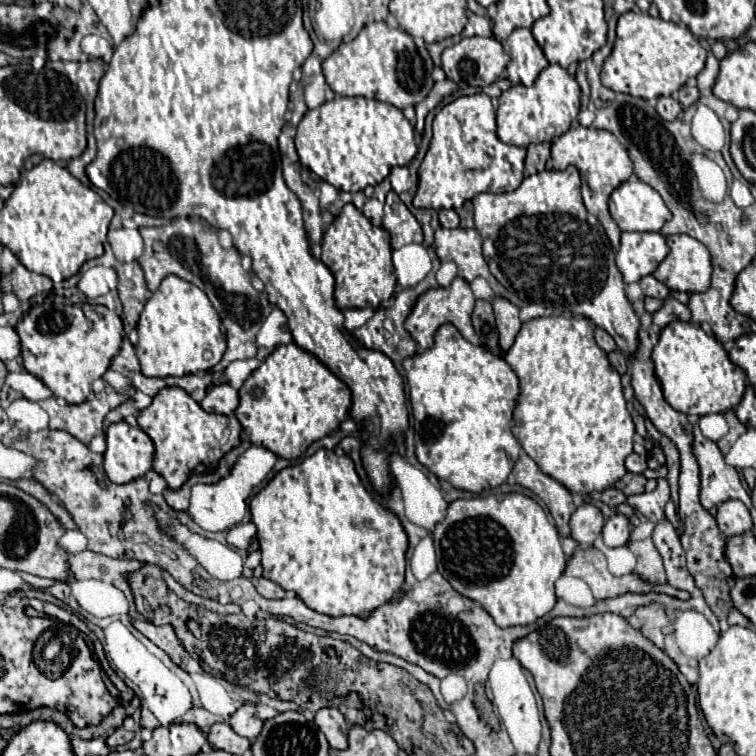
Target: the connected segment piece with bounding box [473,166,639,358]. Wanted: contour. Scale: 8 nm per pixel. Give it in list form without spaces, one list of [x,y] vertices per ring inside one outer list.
[[[569,166],[567,170],[559,172],[559,170],[545,170],[545,172],[537,172],[533,176],[525,176],[525,180],[521,182],[521,186],[513,192],[505,192],[505,194],[491,194],[491,192],[483,192],[483,194],[477,194],[473,198],[473,206],[475,206],[475,220],[477,220],[477,232],[481,234],[483,238],[483,256],[485,256],[485,262],[489,264],[489,270],[491,274],[509,290],[513,290],[523,302],[531,304],[531,302],[537,302],[537,304],[543,304],[543,306],[549,306],[553,308],[555,312],[563,312],[563,310],[571,310],[575,314],[581,314],[585,318],[589,318],[595,326],[607,330],[613,340],[617,342],[617,348],[627,356],[627,358],[633,358],[637,354],[637,346],[639,346],[639,338],[637,338],[637,332],[639,332],[639,320],[637,320],[637,314],[633,312],[633,306],[631,302],[627,300],[625,296],[625,282],[623,282],[623,276],[621,272],[617,270],[615,266],[615,252],[611,250],[611,244],[607,240],[607,234],[603,230],[603,226],[599,224],[599,220],[589,214],[583,206],[583,198],[581,198],[581,180],[579,180],[579,172],[577,168]]]

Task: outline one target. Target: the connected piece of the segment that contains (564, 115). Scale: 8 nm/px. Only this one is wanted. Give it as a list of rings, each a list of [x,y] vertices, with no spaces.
[[[557,64],[547,66],[531,88],[511,86],[499,96],[497,108],[497,136],[505,144],[529,146],[537,142],[551,142],[555,136],[561,136],[569,130],[577,118],[581,104],[581,90],[573,76],[567,74]]]

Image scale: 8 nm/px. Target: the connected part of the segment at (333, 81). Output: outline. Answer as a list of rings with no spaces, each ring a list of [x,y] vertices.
[[[385,22],[365,24],[357,38],[333,50],[333,54],[323,60],[323,74],[329,88],[339,96],[375,98],[399,110],[415,106],[433,88],[431,72],[425,68],[413,38],[401,28],[389,28]]]

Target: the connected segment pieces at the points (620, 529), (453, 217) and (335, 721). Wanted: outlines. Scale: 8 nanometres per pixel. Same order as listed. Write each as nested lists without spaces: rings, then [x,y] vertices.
[[[615,514],[611,518],[605,520],[605,526],[603,526],[603,542],[605,546],[609,548],[617,548],[617,546],[623,546],[629,542],[629,518],[623,516],[623,514]]]
[[[439,210],[439,222],[443,228],[457,228],[459,216],[455,210]]]
[[[321,708],[315,712],[315,724],[327,736],[331,748],[347,748],[347,722],[337,708]]]

